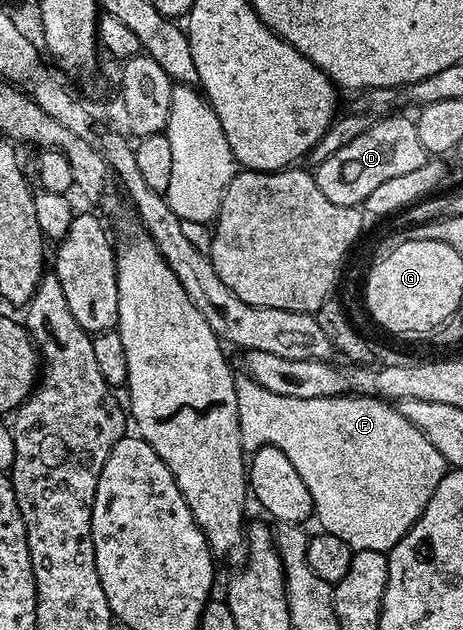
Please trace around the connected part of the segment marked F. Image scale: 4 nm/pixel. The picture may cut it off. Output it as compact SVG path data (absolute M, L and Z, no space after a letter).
M246 374L237 379L236 393L238 394L240 441L243 442L245 449L255 450L261 448L263 444L272 444L278 450L282 450L282 454L286 454L286 458L290 458L290 466L294 466L294 470L298 470L302 482L306 482L306 490L310 490L315 519L317 521L320 519L319 527L323 531L334 534L334 538L342 538L342 542L346 542L354 550L378 550L385 554L391 552L392 547L408 533L410 526L414 526L414 522L422 514L426 502L430 502L430 494L434 494L438 482L442 482L446 471L442 454L438 454L438 450L434 450L434 446L430 446L426 437L400 413L399 407L393 406L383 399L374 396L290 398L286 394L272 394L270 390L258 386L258 382L254 382Z

